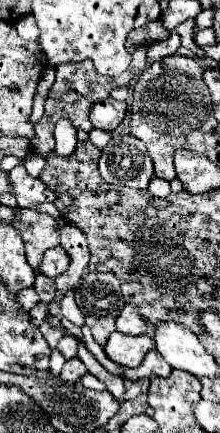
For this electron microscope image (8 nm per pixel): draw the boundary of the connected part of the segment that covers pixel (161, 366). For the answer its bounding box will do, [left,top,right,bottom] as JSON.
[122,351,172,379]

